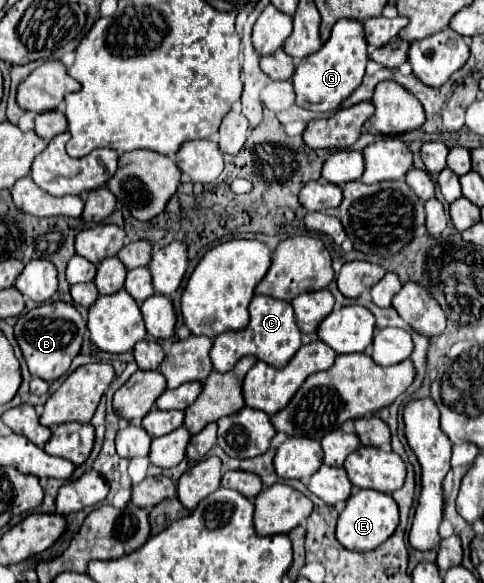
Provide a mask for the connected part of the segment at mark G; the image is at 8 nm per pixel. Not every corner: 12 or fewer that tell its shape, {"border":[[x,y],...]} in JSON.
{"border":[[340,19],[292,75],[296,105],[336,111],[362,83],[362,23]]}

